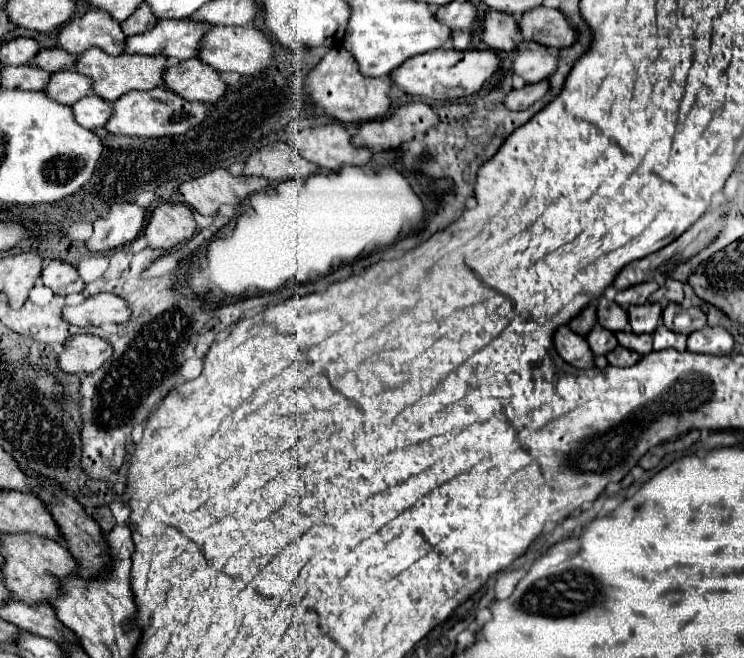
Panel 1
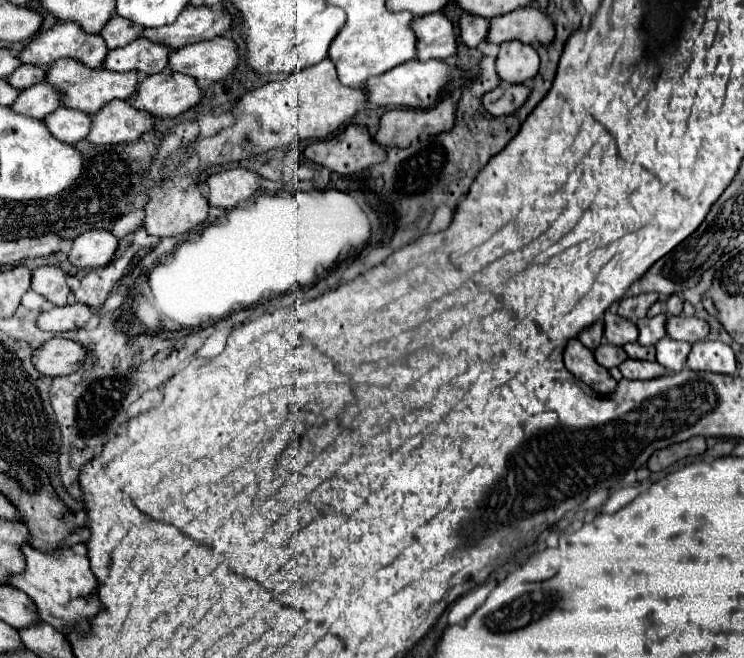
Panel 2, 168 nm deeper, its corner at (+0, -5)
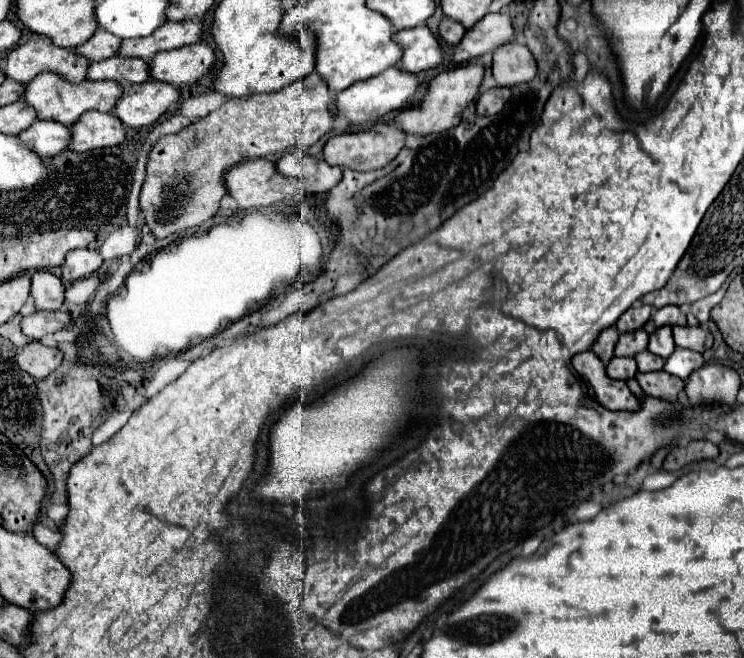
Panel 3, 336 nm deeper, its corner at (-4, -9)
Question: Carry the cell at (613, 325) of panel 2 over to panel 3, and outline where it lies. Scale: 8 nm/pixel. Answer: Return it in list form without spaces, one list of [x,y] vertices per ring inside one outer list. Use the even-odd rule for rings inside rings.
[[[645,330],[619,334],[615,356],[635,356],[637,352],[643,352],[647,348],[647,342],[649,342],[649,334]]]

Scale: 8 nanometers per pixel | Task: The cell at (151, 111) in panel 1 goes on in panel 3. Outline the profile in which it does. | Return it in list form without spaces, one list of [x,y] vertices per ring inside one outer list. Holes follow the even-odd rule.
[[[85,112],[73,126],[73,140],[69,144],[75,152],[87,152],[97,148],[111,148],[125,140],[125,126],[117,116],[107,112]]]

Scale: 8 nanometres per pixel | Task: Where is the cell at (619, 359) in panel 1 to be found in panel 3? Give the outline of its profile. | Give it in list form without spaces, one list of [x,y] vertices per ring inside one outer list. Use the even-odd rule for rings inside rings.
[[[659,370],[659,372],[637,372],[635,378],[637,378],[637,382],[645,394],[659,396],[659,398],[671,398],[671,400],[677,400],[677,394],[685,386],[681,378],[671,376],[663,370]]]

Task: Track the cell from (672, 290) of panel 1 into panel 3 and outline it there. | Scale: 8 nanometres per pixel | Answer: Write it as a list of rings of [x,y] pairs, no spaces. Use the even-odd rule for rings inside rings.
[[[665,306],[661,310],[655,310],[653,312],[653,322],[655,322],[655,328],[659,326],[685,326],[687,324],[687,318],[685,314],[681,312],[679,306]]]

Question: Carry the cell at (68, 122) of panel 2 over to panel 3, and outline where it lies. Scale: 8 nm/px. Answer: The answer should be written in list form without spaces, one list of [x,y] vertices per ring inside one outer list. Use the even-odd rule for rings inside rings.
[[[37,120],[33,126],[23,130],[19,138],[39,156],[53,158],[55,154],[67,150],[71,140],[71,126],[61,126],[53,120]]]

